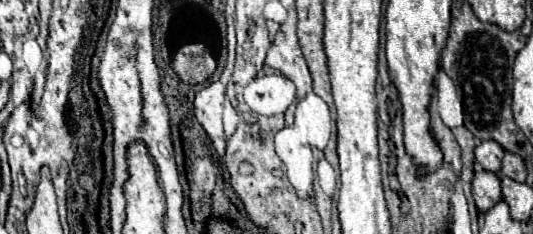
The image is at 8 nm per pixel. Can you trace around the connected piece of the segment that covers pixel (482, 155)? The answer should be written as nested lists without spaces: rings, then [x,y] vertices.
[[[493,140],[479,142],[479,146],[475,148],[475,162],[479,162],[481,168],[487,172],[499,174],[503,154],[505,154],[505,150],[497,142],[493,142]]]

